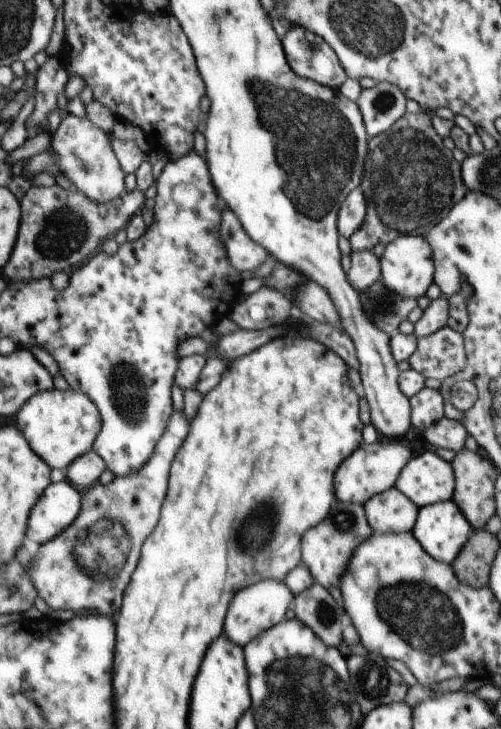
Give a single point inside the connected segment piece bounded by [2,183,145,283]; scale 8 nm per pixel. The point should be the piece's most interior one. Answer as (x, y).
(60, 229)

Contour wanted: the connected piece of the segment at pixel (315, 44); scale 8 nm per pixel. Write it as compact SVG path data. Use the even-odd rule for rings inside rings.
M294 25L281 43L290 68L299 77L338 90L349 79L338 55L317 34Z

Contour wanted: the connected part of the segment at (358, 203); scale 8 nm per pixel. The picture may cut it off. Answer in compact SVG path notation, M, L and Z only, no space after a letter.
M361 187L355 188L343 199L338 210L337 229L340 236L350 238L364 222L366 199Z

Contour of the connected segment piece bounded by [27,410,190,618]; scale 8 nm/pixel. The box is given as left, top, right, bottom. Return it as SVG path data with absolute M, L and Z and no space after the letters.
M174 410L162 438L155 446L153 457L143 468L138 473L115 477L108 485L96 482L92 487L87 488L82 492L80 514L74 522L54 540L40 545L29 562L27 575L36 587L38 597L46 601L50 610L74 610L77 616L82 616L80 611L88 607L94 608L95 614L98 615L106 615L109 618L117 616L125 588L138 564L140 548L160 518L162 502L167 493L171 464L186 440L189 423L184 414Z

